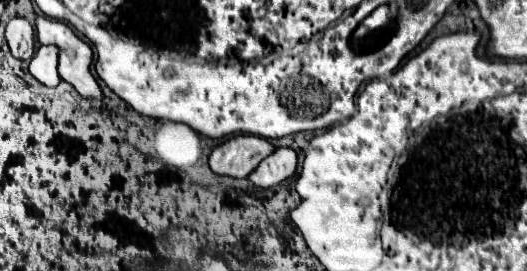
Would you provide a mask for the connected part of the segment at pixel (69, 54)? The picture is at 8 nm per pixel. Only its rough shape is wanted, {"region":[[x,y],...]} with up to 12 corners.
{"region":[[37,18],[37,40],[59,48],[59,76],[103,100],[93,52],[69,24]]}

